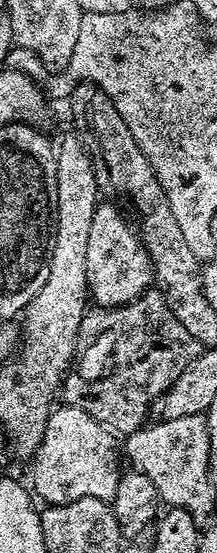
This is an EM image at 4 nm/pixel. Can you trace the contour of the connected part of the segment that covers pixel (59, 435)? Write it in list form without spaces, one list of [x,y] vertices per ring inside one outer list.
[[[54,407],[49,413],[47,430],[43,430],[43,442],[31,460],[32,491],[40,499],[42,496],[46,505],[66,504],[79,498],[99,498],[112,502],[123,471],[123,465],[117,461],[117,452],[119,456],[118,437],[108,426],[78,408]]]

